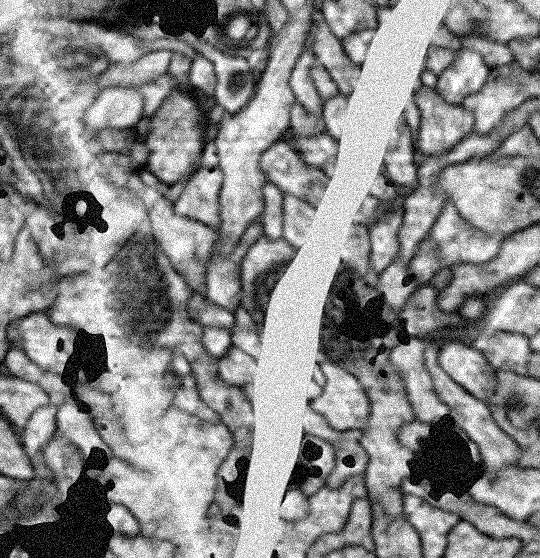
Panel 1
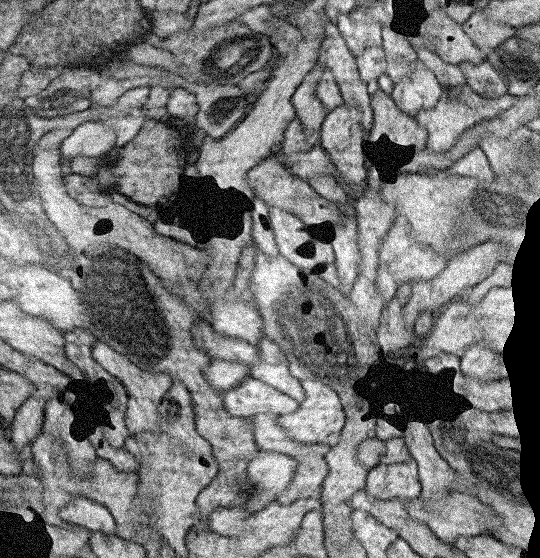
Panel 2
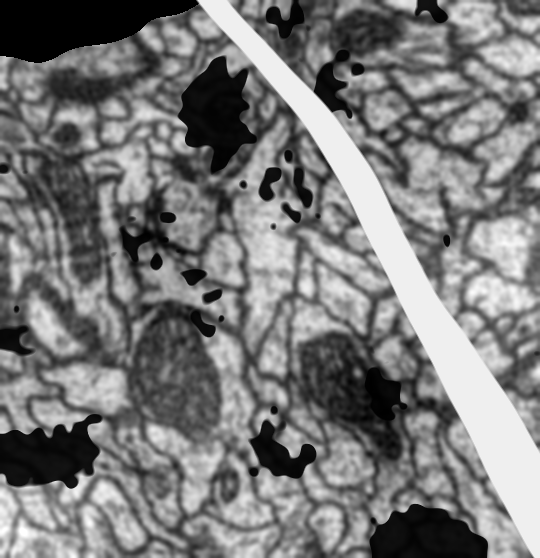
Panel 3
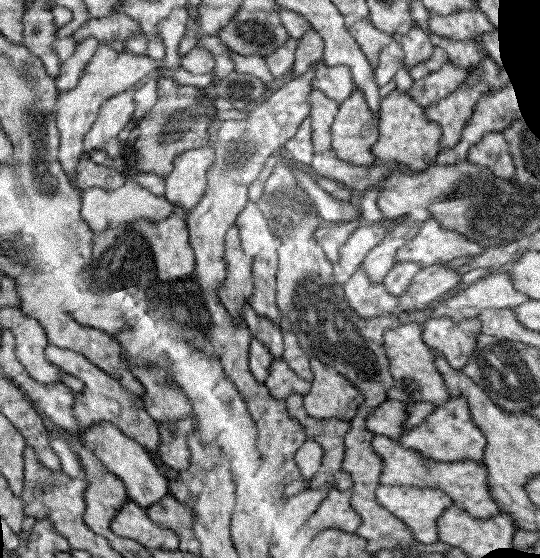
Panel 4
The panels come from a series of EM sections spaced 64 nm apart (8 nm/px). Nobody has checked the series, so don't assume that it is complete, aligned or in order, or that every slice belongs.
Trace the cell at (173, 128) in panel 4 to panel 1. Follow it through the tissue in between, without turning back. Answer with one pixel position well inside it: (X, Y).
(176, 138)

